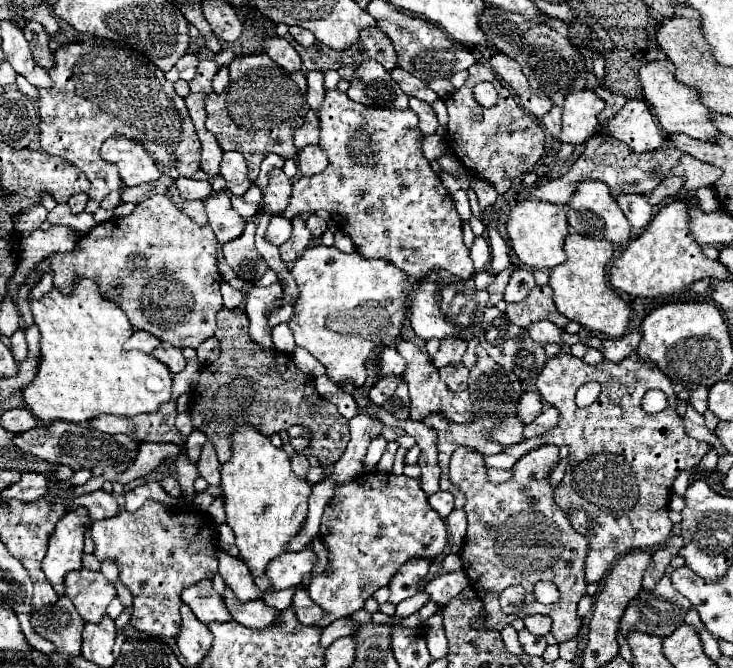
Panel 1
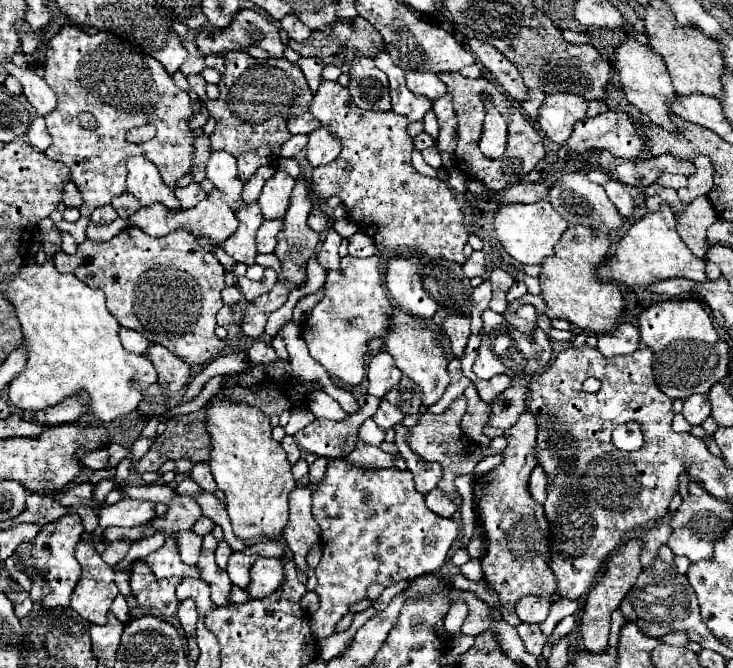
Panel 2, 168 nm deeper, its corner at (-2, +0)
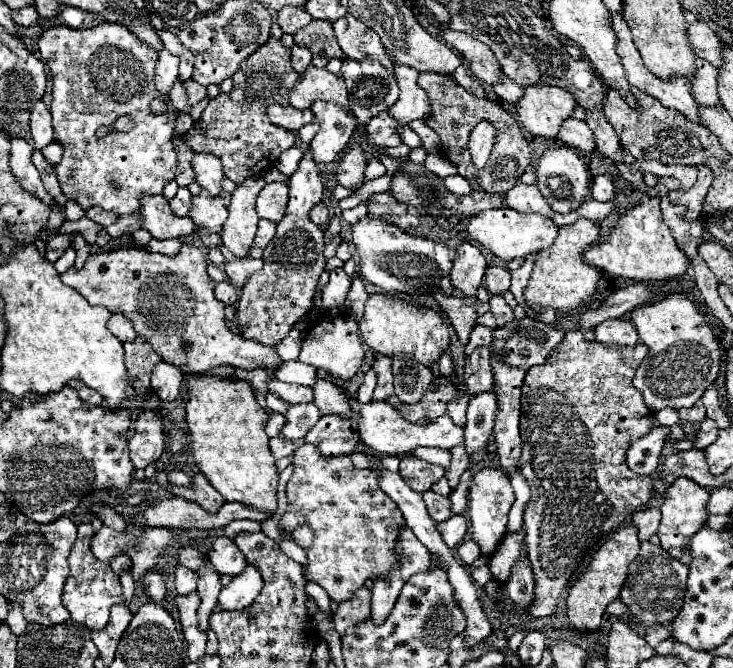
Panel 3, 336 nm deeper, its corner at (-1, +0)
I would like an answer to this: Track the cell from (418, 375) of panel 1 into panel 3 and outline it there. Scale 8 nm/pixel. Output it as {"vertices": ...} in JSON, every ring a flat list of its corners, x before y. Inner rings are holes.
{"vertices":[[368,295,366,299,366,313,360,321,360,335,364,343,368,343,374,351,394,357,400,353,414,355,416,361,424,365,432,365,438,361,438,357,446,351,450,345,450,329,446,319,424,305,416,305,412,301,404,301,398,297,388,297,388,295]]}

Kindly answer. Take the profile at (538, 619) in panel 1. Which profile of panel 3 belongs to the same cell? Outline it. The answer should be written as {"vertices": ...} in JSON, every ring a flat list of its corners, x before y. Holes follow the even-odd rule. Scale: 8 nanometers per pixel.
{"vertices":[[522,557,518,565,514,565,514,573,510,573,510,581,506,581,506,591,510,599,520,607,528,607,534,601,534,577,526,557]]}

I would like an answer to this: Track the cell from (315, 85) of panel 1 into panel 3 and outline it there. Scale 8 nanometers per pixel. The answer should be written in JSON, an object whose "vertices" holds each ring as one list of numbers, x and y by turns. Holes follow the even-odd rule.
{"vertices":[[292,45,292,49,290,49,290,61,292,61,294,71,302,75,306,71,306,67,310,65,310,61,312,61,310,49,306,49,302,45]]}

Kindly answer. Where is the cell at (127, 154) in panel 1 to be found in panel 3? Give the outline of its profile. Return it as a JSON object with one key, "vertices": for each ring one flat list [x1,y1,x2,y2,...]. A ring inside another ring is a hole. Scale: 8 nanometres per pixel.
{"vertices":[[162,195,142,197,140,213,142,213,142,227,154,239,186,237,194,231,194,223,190,221,190,217,176,217]]}

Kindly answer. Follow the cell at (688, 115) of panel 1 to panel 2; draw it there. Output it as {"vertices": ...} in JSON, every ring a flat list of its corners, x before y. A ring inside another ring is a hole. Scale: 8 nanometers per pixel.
{"vertices":[[627,39,625,43,619,45,619,49,615,51,615,67,619,69,619,77,621,77,621,85,623,91,627,95,627,99,655,125,667,129,669,133,679,133,679,127,671,121,671,105,675,103,675,97,679,97,671,85,669,73,667,73,667,65,663,61,663,57,659,57,659,53,655,53,649,45,637,45,637,41]]}

